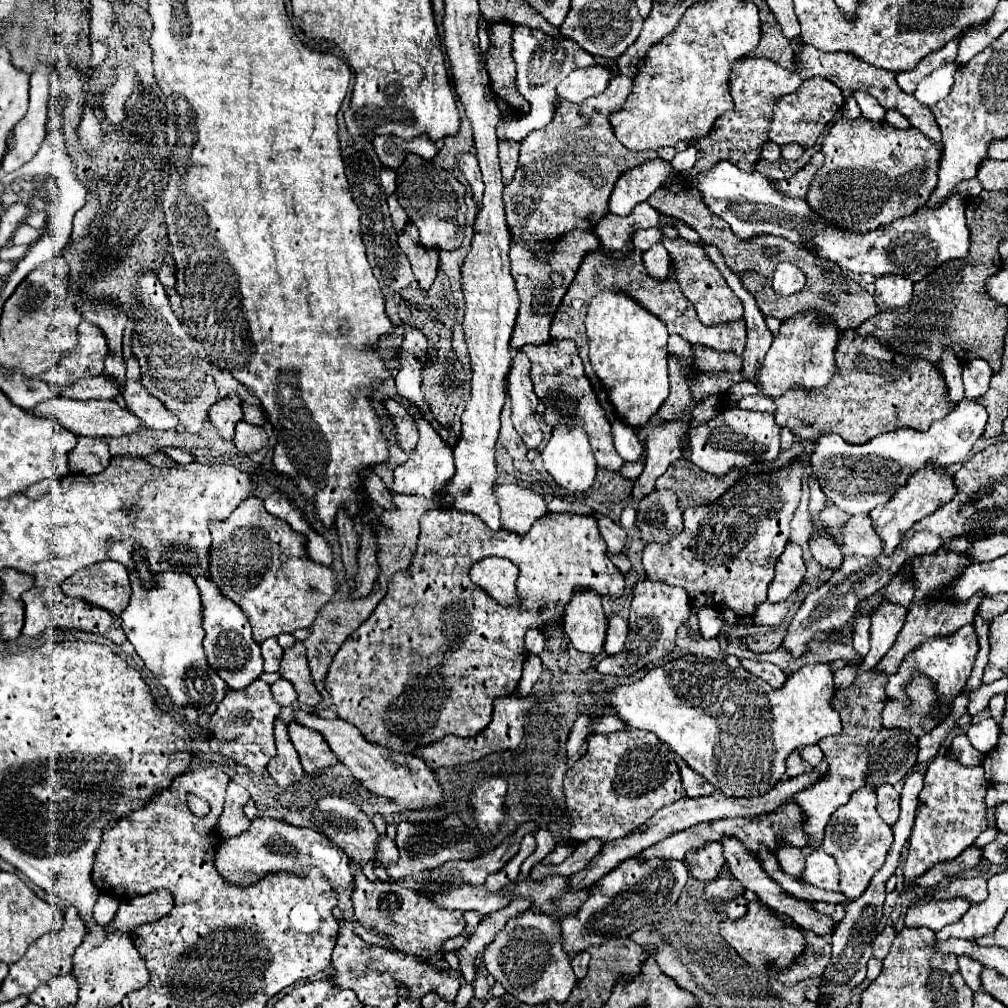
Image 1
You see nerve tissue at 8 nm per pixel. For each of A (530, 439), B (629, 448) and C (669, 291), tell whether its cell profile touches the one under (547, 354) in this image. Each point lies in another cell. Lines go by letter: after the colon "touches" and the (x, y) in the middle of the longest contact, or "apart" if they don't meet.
A: touches (530, 374)
B: touches (614, 444)
C: touches (597, 399)

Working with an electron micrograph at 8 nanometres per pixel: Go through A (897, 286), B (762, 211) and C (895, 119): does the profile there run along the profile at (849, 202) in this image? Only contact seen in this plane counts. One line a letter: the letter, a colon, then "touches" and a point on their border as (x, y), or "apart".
A: apart
B: touches (852, 231)
C: touches (896, 128)

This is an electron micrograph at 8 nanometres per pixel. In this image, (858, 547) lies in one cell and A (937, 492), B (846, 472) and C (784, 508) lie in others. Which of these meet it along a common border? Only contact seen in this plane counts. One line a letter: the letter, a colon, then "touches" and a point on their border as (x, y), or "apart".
A: touches (876, 533)
B: touches (859, 514)
C: apart

